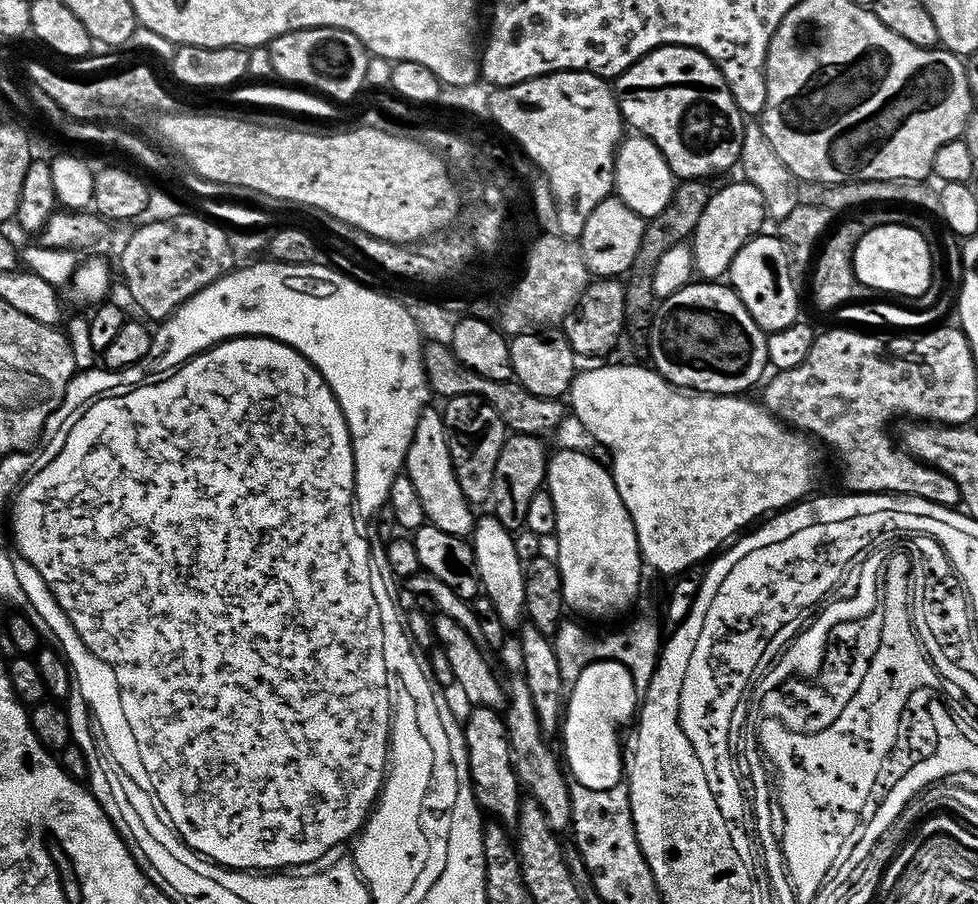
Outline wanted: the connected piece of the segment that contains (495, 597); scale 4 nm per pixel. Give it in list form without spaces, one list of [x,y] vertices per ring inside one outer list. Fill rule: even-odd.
[[[487,514],[475,521],[470,533],[470,543],[474,550],[474,562],[478,566],[478,578],[483,595],[494,602],[494,610],[498,610],[498,618],[502,618],[505,629],[512,630],[525,619],[524,599],[524,564],[514,551],[514,535],[493,514]]]

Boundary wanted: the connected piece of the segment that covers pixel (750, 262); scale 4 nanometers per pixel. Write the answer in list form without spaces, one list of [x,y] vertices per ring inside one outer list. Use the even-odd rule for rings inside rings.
[[[776,234],[764,235],[753,236],[740,247],[738,254],[734,254],[726,273],[726,280],[738,294],[757,326],[764,329],[765,333],[774,334],[797,323],[800,296],[796,293],[798,282],[792,277],[792,267],[788,261],[784,241]]]

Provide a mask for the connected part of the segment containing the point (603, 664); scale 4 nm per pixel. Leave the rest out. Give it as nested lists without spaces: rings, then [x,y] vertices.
[[[596,660],[584,667],[570,686],[560,724],[560,737],[566,756],[564,762],[575,783],[592,790],[606,790],[623,781],[624,765],[616,725],[635,715],[638,706],[636,692],[638,686],[620,660]]]

